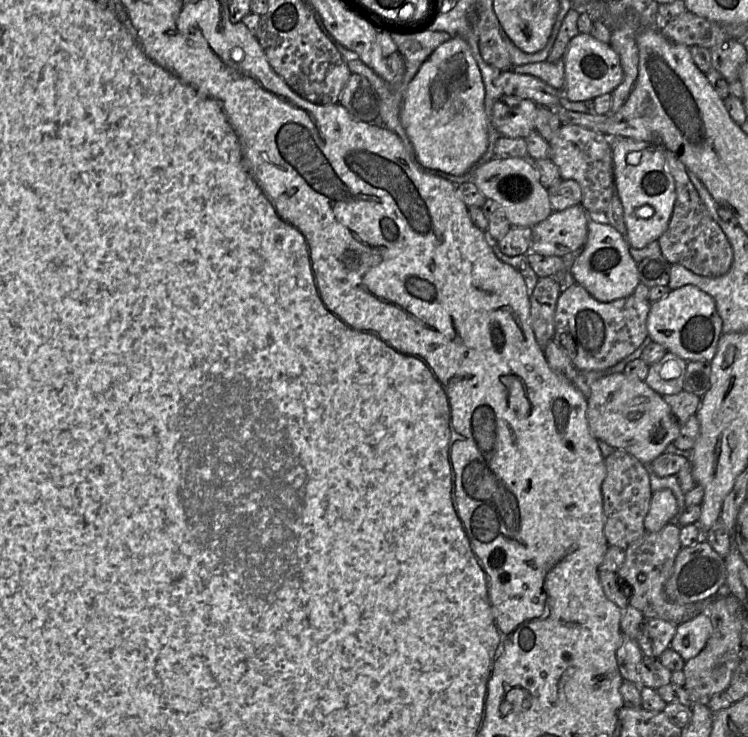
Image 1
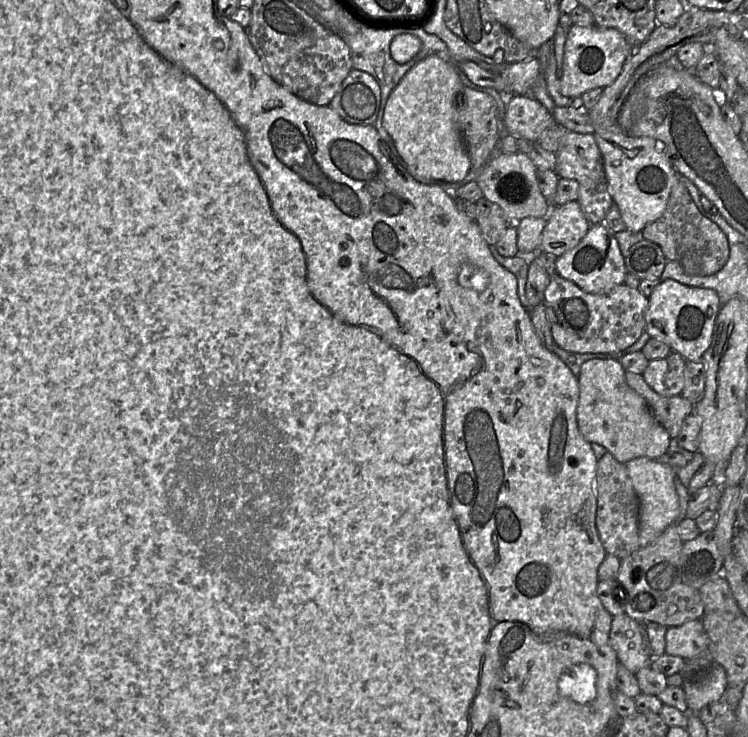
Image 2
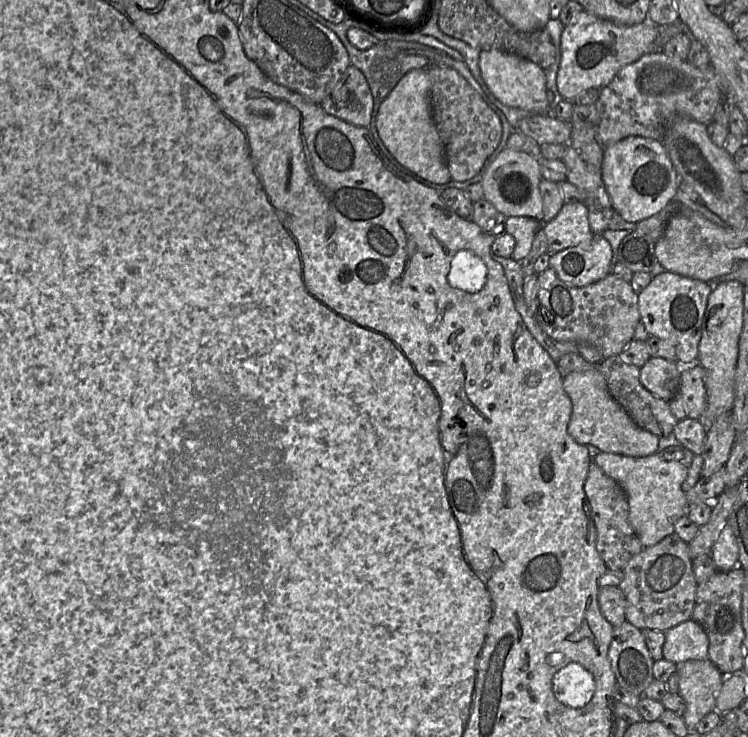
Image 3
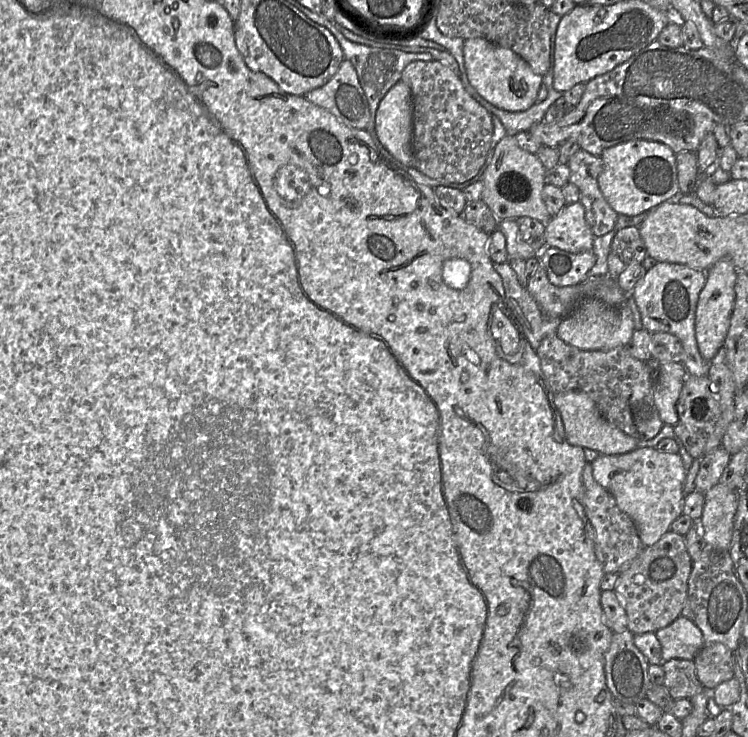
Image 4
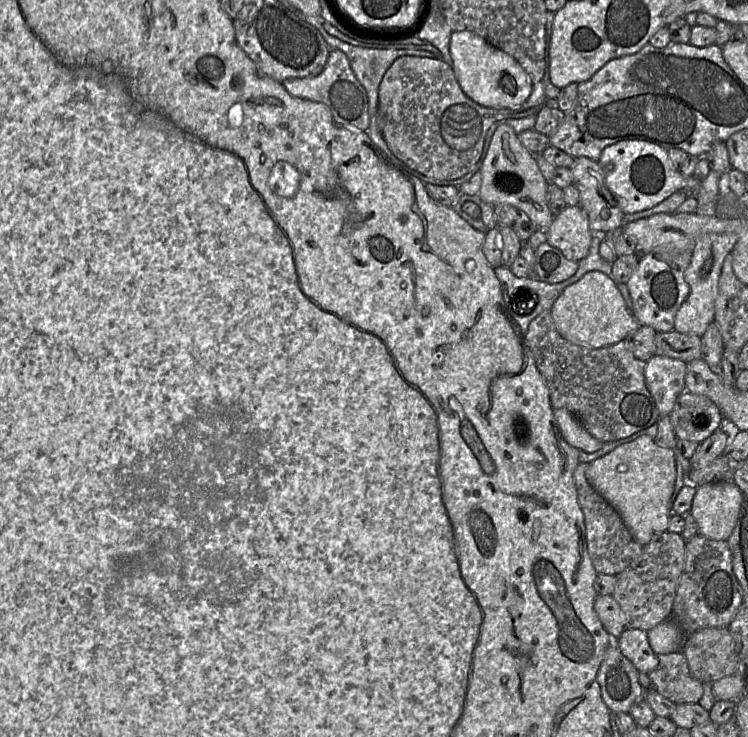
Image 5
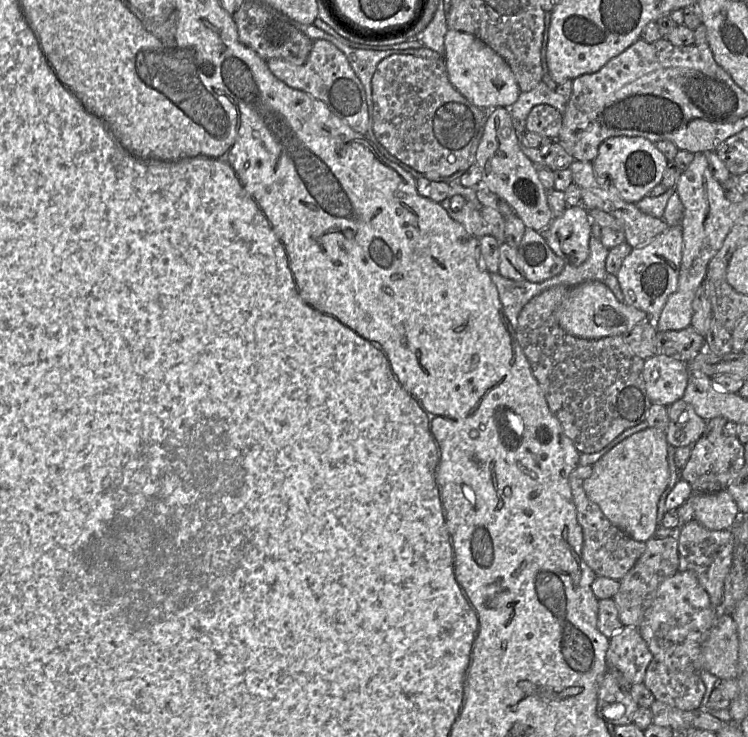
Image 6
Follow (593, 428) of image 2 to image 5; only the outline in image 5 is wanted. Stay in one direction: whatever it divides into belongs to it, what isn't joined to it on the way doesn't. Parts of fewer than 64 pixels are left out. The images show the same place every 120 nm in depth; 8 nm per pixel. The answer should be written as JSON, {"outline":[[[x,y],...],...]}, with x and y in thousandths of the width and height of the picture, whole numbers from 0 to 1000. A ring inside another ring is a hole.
{"outline":[[[743,554],[741,566],[755,598],[775,612],[791,615],[803,609],[807,600],[793,593],[758,555]]]}

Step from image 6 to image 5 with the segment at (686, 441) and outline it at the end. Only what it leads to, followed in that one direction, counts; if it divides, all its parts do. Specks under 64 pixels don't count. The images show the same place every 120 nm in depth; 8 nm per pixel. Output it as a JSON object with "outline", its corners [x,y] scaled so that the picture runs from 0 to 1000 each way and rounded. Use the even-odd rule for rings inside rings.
{"outline":[[[914,529],[901,548],[896,570],[904,597],[937,601],[963,582],[967,563],[945,537]]]}

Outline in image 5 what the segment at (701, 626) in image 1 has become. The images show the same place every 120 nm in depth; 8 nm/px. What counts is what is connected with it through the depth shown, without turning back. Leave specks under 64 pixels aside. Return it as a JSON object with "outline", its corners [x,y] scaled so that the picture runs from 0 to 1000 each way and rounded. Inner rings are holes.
{"outline":[[[894,839],[868,856],[866,870],[877,889],[912,885],[918,860],[904,841]]]}

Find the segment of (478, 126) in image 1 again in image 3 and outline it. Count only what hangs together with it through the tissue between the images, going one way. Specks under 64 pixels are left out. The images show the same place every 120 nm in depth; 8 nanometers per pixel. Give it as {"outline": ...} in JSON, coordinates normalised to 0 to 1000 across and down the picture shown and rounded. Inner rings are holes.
{"outline":[[[571,92],[543,99],[509,140],[503,160],[505,182],[521,210],[543,232],[572,247],[596,250],[603,246],[595,204],[578,159],[576,106]]]}

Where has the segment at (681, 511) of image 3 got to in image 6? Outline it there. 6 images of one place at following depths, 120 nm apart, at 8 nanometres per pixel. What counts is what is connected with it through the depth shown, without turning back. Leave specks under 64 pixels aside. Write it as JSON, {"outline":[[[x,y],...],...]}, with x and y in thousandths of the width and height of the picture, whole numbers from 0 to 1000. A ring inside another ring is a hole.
{"outline":[[[868,579],[836,594],[791,631],[791,643],[781,651],[786,676],[798,684],[811,704],[844,730],[865,735],[880,716],[880,681],[896,647],[890,586]]]}

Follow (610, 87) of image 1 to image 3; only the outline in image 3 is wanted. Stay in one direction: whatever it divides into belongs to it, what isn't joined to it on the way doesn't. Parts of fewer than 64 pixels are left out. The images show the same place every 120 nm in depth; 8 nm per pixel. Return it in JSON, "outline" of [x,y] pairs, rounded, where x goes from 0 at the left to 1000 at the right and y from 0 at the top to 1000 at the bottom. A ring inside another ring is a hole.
{"outline":[[[778,14],[754,35],[750,46],[750,81],[745,99],[745,122],[753,136],[766,136],[782,122],[813,115],[828,95],[874,69],[873,58],[882,35],[868,24],[849,34],[832,34]]]}

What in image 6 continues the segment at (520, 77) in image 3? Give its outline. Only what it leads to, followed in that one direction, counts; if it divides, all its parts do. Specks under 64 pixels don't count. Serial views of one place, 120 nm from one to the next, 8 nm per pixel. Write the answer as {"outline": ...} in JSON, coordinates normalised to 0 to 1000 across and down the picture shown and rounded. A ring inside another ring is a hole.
{"outline":[[[599,39],[594,62],[591,79],[600,110],[630,141],[644,148],[660,148],[680,147],[691,137],[697,123],[683,92],[646,56],[630,46]]]}

